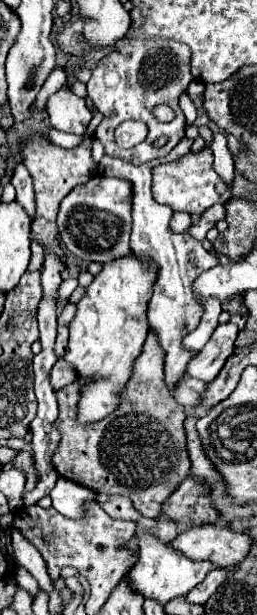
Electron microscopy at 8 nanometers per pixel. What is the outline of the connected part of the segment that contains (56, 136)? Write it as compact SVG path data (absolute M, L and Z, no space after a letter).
M52 129L52 131L50 131L50 141L56 143L56 145L60 145L60 147L74 149L74 147L78 147L78 145L82 143L82 137L76 137L76 135L72 135L72 133L62 133L62 131Z

